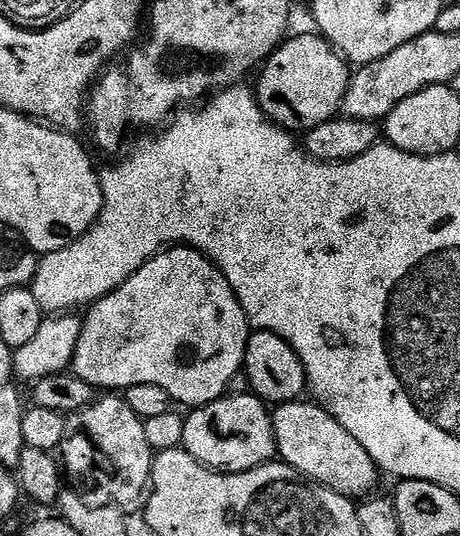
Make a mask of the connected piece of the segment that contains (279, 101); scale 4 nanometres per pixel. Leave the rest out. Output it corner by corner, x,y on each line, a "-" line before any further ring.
310,32
288,36
263,62
258,70
259,86
253,89
263,116
296,135
330,121
342,110
353,72
343,54
326,37

